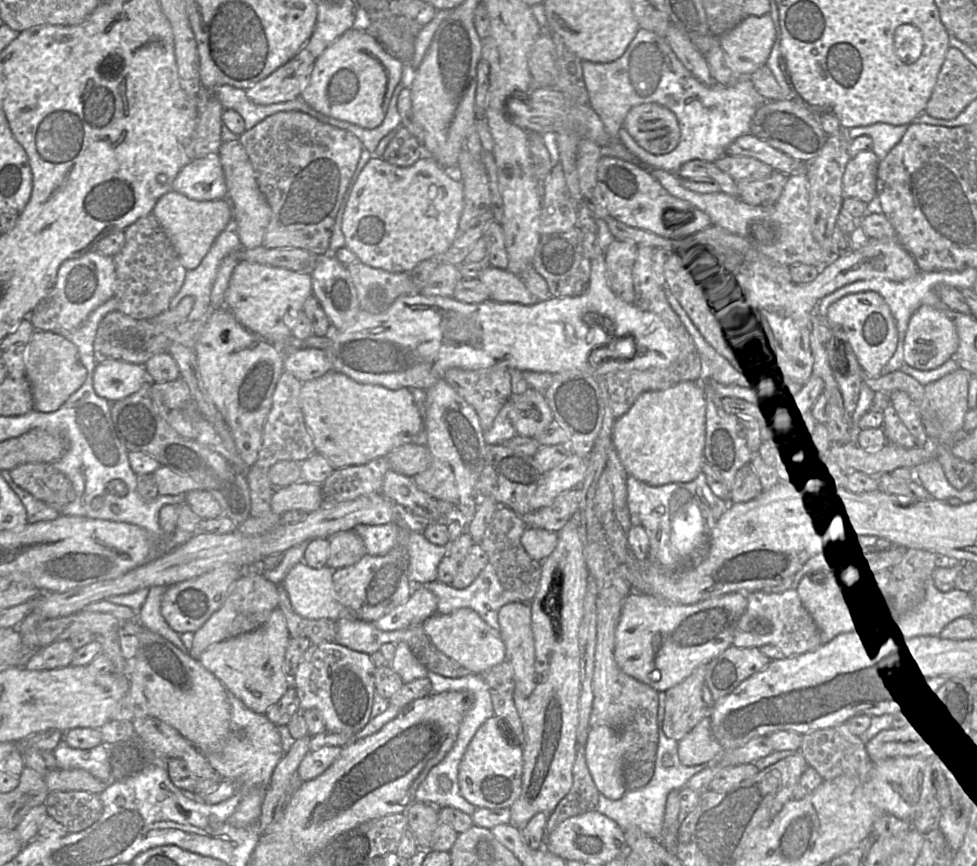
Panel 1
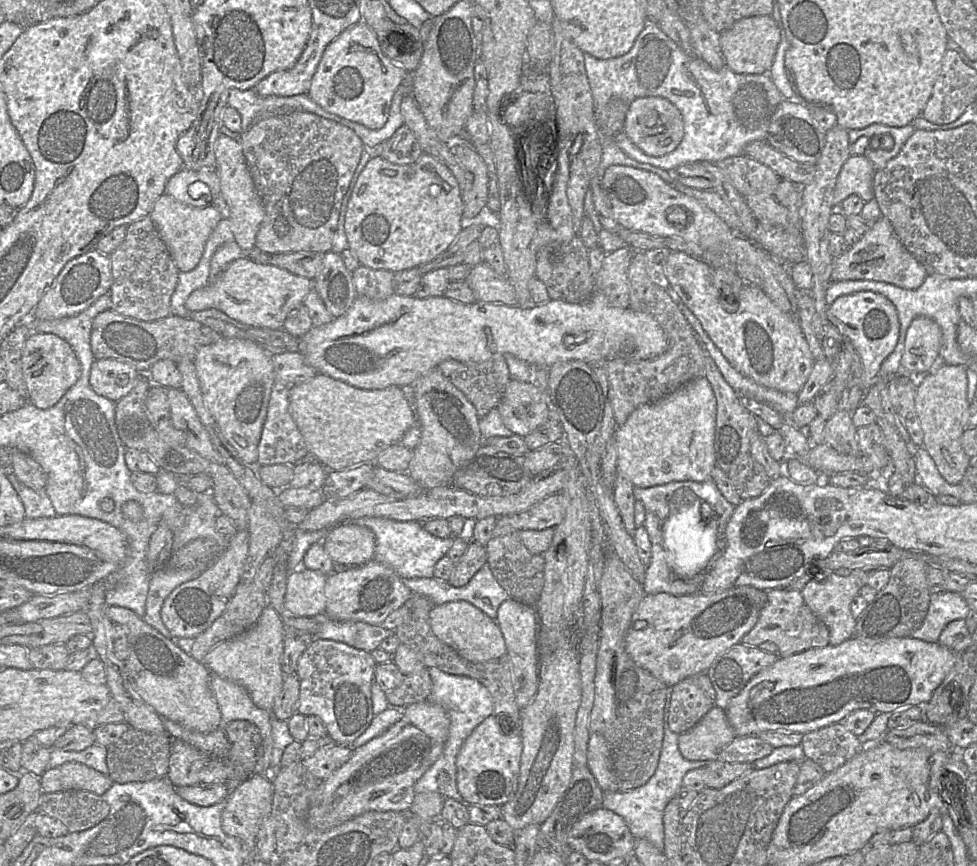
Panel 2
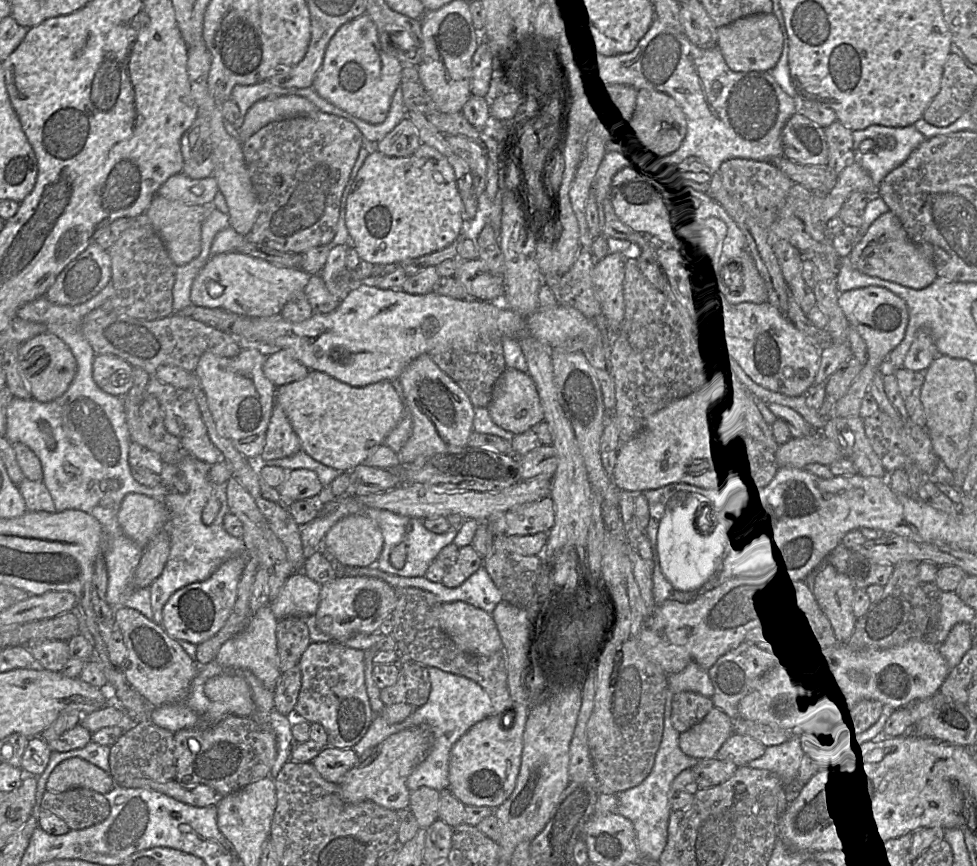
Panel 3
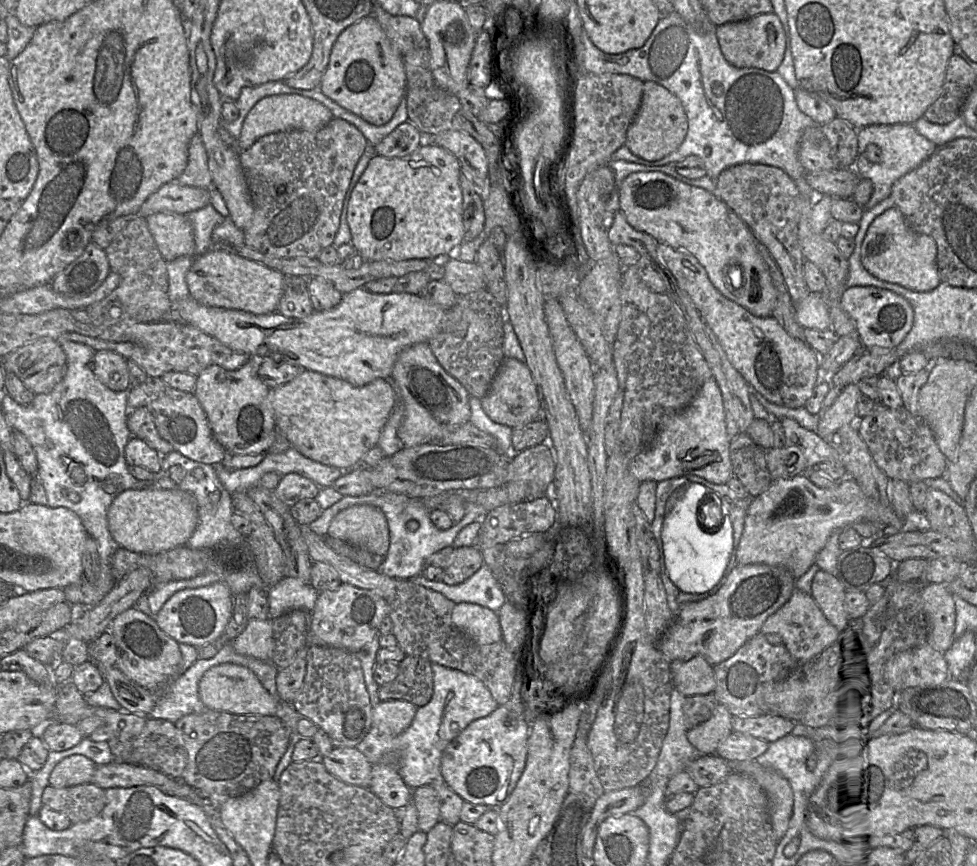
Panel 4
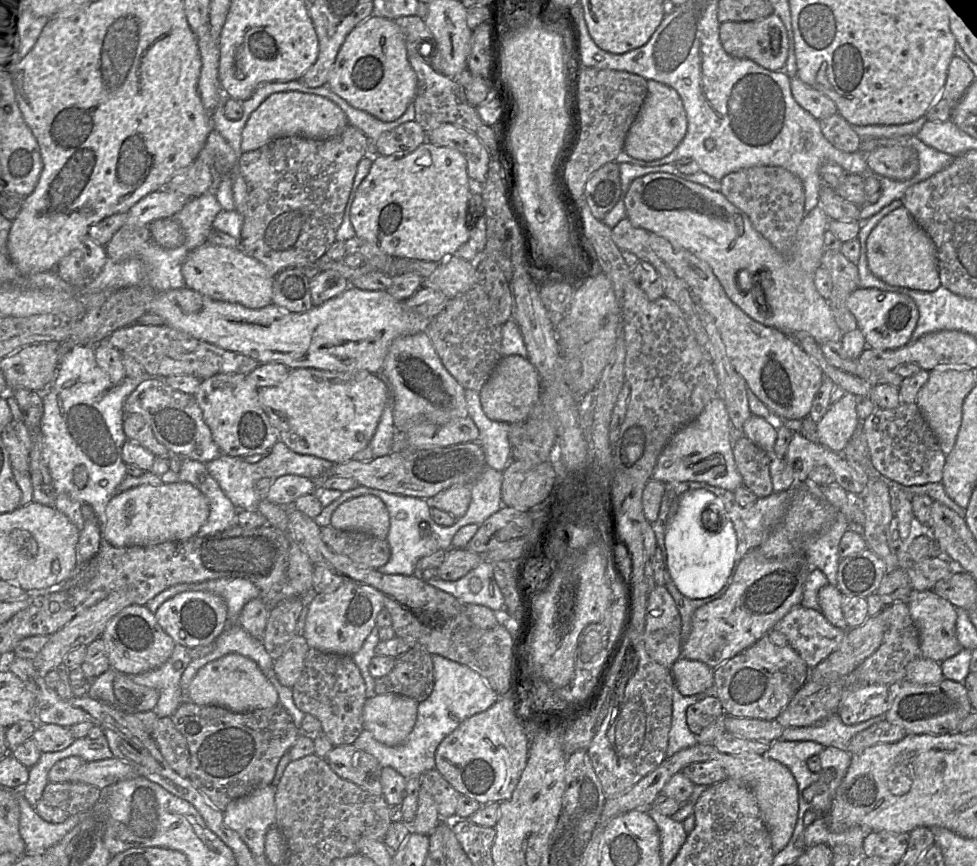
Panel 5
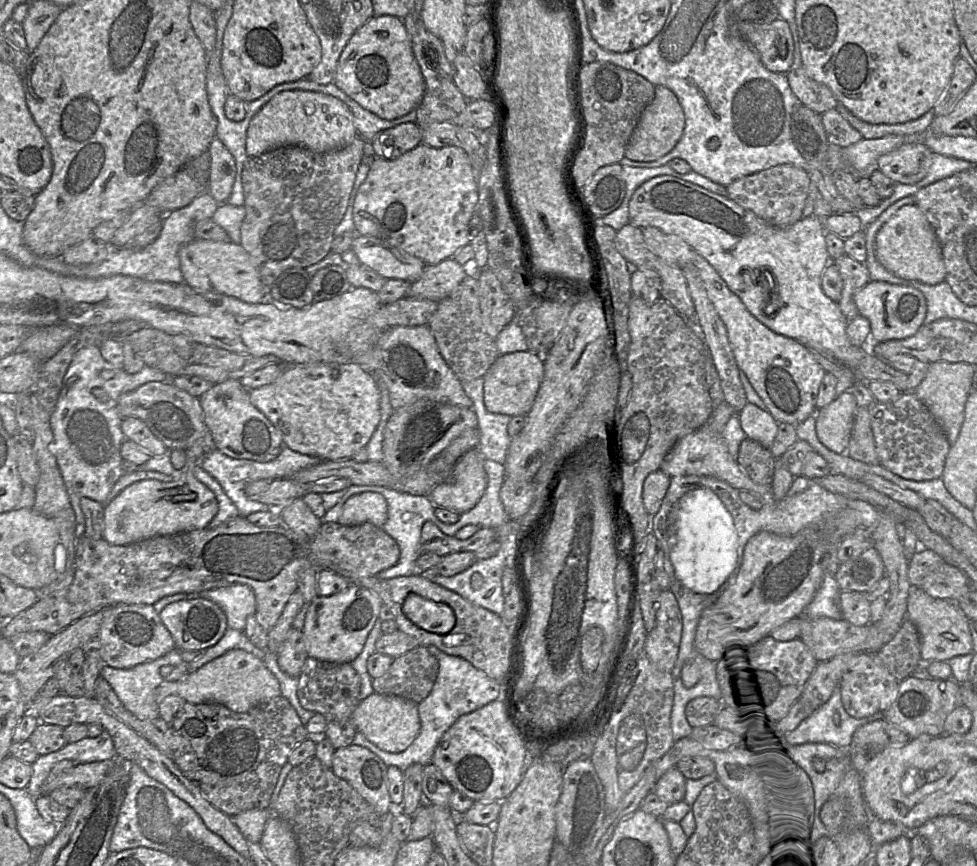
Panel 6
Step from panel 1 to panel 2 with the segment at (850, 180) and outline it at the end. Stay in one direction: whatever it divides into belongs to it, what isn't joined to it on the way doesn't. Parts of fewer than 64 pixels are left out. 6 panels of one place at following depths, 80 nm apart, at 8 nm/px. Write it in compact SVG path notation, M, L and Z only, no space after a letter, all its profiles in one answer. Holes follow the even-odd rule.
M865 155L850 156L844 163L837 177L831 197L831 206L835 208L835 210L839 210L841 202L853 194L858 195L865 203L874 199L873 178L875 172L874 166Z

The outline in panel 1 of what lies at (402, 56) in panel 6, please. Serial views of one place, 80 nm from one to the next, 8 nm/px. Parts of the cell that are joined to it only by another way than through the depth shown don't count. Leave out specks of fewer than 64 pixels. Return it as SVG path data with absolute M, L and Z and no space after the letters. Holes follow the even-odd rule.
M362 21L338 37L317 58L300 98L326 116L374 129L385 118L393 91L404 77L405 64L360 28Z

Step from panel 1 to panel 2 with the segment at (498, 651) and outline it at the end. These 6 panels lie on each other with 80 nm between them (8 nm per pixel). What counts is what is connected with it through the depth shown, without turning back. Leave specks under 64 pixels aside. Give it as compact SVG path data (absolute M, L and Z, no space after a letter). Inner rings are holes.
M467 601L435 605L430 611L429 618L435 636L470 662L487 662L507 653L505 640L496 620Z

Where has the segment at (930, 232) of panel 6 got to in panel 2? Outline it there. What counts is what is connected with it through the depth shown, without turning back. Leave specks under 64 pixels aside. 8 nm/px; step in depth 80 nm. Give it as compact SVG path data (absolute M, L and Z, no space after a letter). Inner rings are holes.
M882 215L872 227L840 257L834 259L831 281L872 280L890 283L903 289L918 288L927 273L918 260L902 245L890 222Z

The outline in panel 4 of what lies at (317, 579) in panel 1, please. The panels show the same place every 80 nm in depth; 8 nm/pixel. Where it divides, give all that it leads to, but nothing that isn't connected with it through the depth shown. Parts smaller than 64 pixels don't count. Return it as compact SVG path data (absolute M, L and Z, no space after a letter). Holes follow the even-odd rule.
M285 575L274 586L267 588L269 618L275 619L294 609L300 609L304 612L312 612L318 594L319 593L309 582L303 582L300 579Z

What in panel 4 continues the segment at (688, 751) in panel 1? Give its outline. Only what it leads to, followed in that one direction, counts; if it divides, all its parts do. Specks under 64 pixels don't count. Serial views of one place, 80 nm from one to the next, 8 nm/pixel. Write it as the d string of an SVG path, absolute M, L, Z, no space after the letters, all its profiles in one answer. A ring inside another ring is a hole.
M718 704L707 721L688 730L687 739L701 755L716 754L719 744L733 732L732 716Z

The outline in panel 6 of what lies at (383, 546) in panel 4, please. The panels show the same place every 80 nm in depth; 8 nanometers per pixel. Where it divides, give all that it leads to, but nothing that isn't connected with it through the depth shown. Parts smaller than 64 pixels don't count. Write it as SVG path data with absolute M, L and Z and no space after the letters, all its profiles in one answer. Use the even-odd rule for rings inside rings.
M362 492L351 496L343 505L338 523L346 526L371 523L382 528L388 518L387 502L376 492Z

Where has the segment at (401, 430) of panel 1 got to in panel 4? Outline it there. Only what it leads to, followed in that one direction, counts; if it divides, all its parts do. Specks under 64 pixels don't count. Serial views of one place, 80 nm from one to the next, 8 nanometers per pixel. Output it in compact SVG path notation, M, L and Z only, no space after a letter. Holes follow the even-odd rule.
M303 370L293 380L270 389L268 400L275 428L288 440L290 447L309 459L346 471L358 465L362 456L377 445L381 430L395 405L396 394L383 378L376 378L363 386L353 386L342 379Z

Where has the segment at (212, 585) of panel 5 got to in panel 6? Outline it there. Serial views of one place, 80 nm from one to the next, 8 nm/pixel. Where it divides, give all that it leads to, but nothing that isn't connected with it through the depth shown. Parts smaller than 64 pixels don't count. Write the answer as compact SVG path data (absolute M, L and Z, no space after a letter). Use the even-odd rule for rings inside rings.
M244 584L191 593L178 593L166 596L155 604L154 610L159 614L167 605L193 599L206 599L218 605L226 615L228 628L244 631L247 617L255 614L256 600L253 590Z

